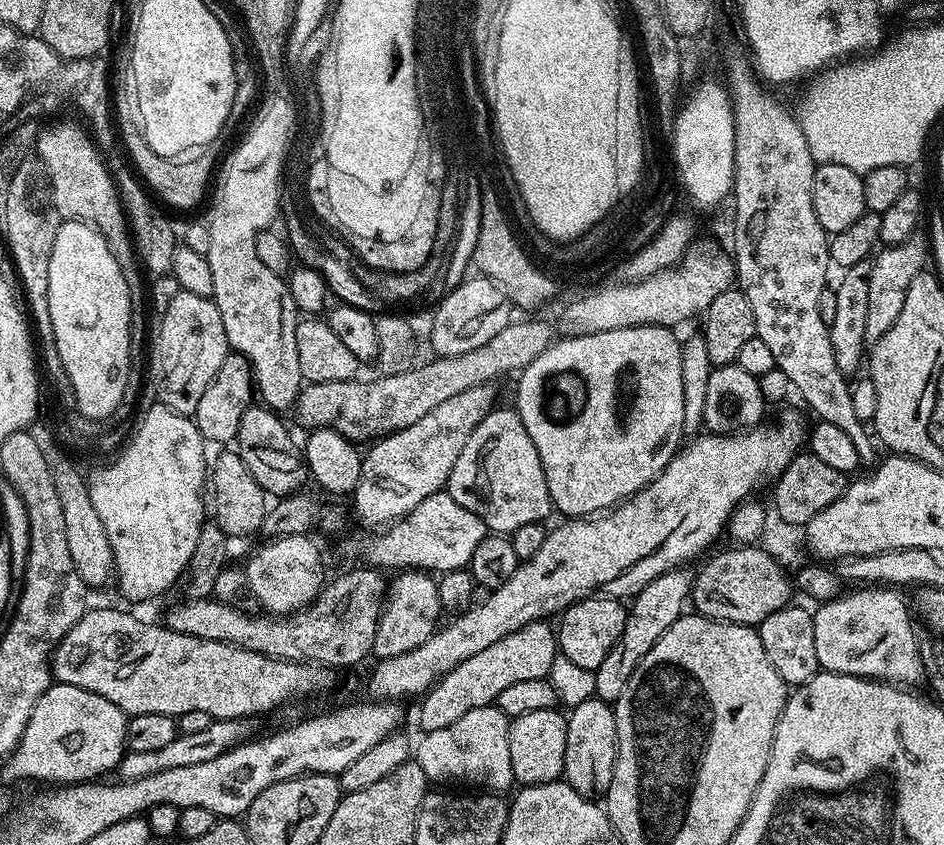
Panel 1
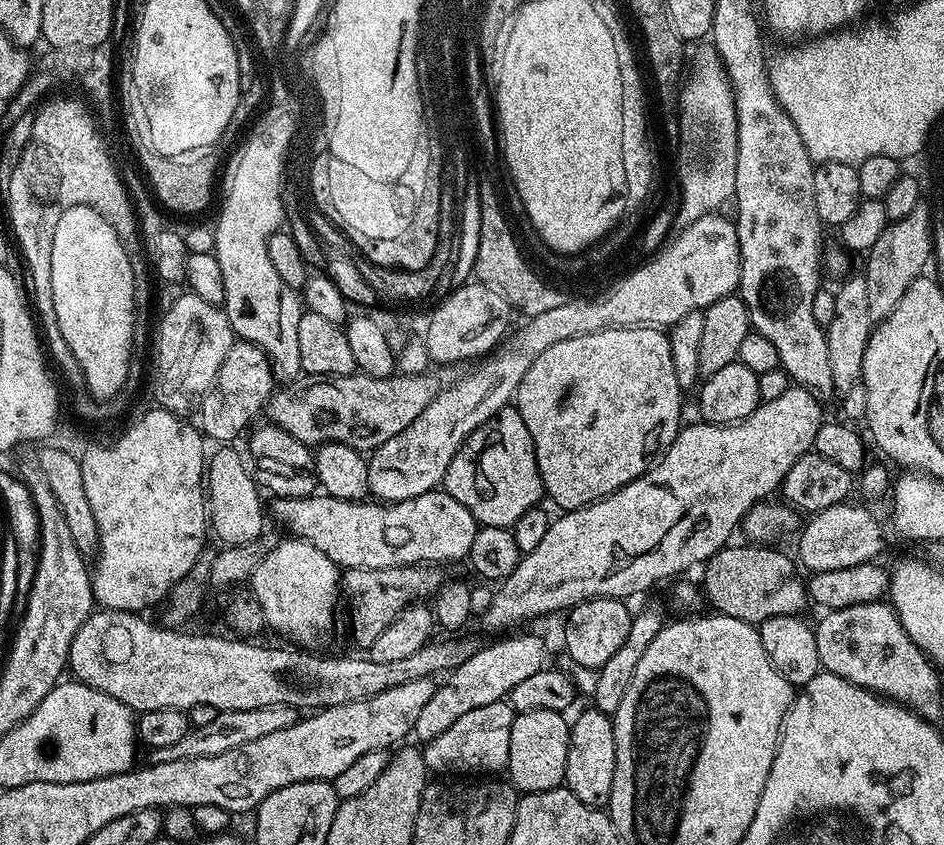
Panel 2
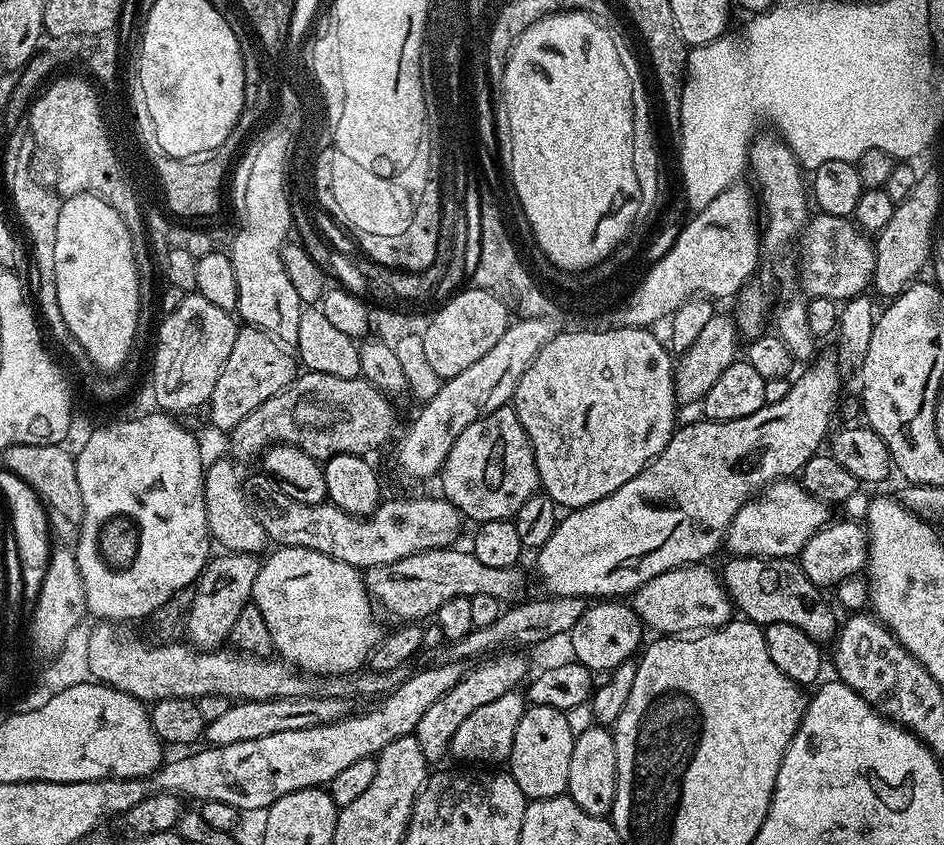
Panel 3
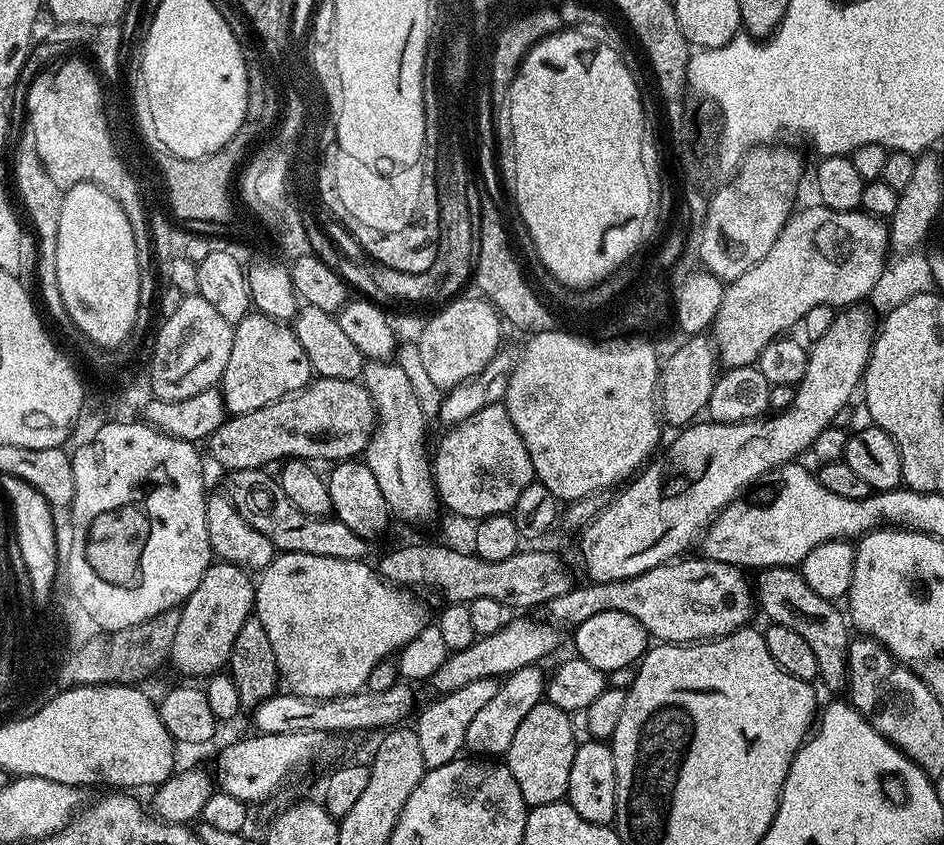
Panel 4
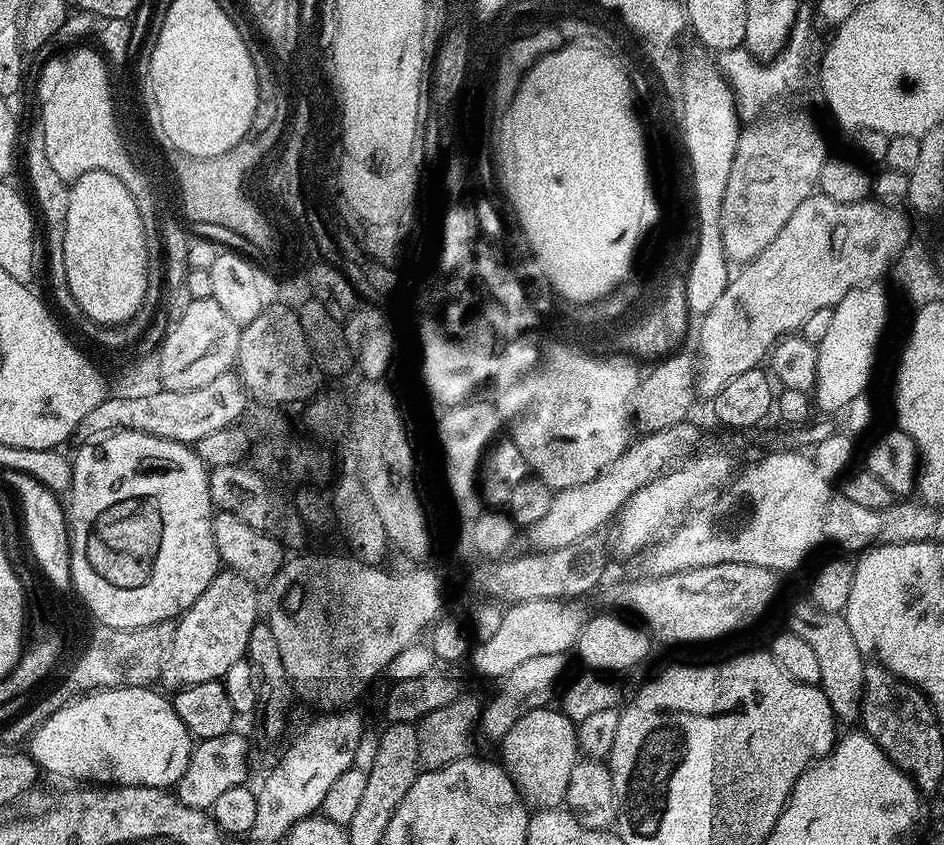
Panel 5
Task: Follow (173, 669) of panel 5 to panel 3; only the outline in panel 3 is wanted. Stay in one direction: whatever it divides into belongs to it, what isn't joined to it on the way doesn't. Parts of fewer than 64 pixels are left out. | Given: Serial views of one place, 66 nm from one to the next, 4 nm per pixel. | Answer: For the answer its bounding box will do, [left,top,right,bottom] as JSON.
[186,552,262,650]

